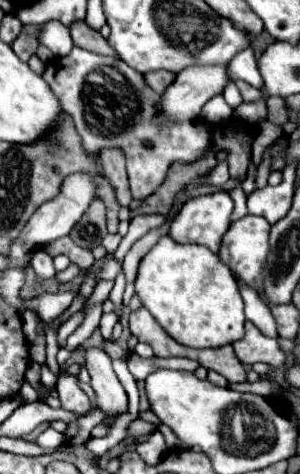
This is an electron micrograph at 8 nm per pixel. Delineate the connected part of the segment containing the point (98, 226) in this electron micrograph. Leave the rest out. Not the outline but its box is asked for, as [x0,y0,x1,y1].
[70,201,106,249]

